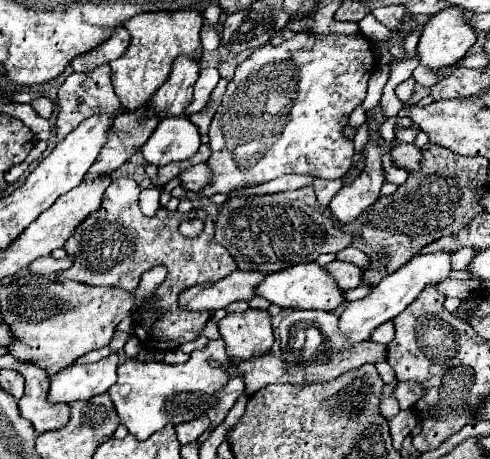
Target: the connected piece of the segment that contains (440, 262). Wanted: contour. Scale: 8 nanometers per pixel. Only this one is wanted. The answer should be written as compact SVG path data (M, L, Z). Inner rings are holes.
M442 250L442 252L432 252L432 254L418 254L418 256L414 256L414 260L408 260L406 264L402 264L402 268L398 268L396 272L384 276L382 282L378 286L374 286L374 290L366 298L356 300L356 302L348 302L348 306L340 314L340 330L348 336L346 348L352 348L356 342L366 340L376 326L380 326L382 322L392 320L400 312L404 312L404 308L408 308L408 304L412 304L416 300L416 296L426 286L446 280L450 270L452 270L452 266L450 266L452 254L454 254L452 250Z

